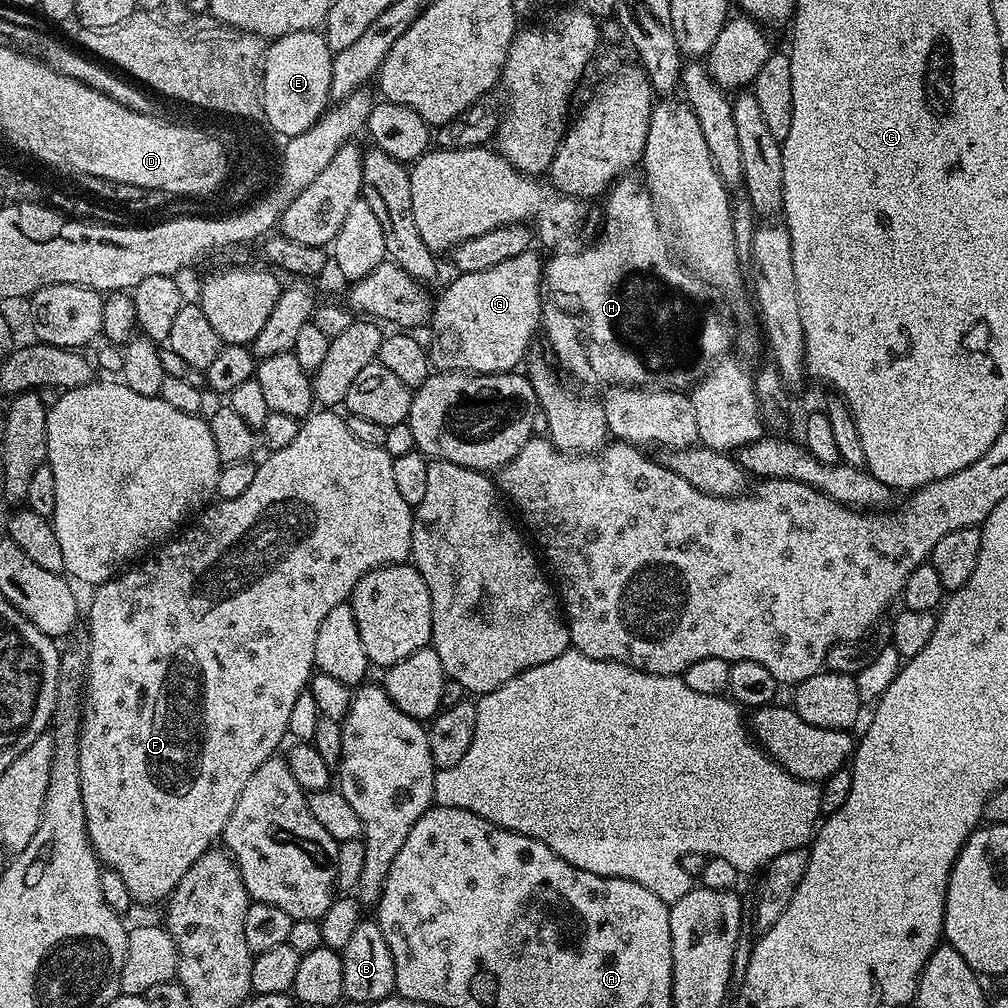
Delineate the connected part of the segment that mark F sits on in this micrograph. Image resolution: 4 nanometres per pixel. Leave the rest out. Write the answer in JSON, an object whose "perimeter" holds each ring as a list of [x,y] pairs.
{"perimeter":[[[316,410],[305,416],[290,446],[268,452],[265,460],[257,463],[254,482],[250,482],[239,498],[220,500],[205,507],[204,517],[197,524],[189,523],[147,558],[123,569],[93,591],[96,593],[88,608],[88,675],[82,696],[79,734],[82,806],[86,810],[88,837],[92,839],[97,857],[111,871],[122,874],[122,882],[126,882],[126,890],[130,890],[137,905],[167,901],[178,882],[182,882],[186,870],[215,845],[212,844],[215,840],[217,843],[223,837],[230,810],[234,810],[242,786],[246,786],[250,774],[254,774],[262,762],[273,759],[275,752],[272,751],[288,731],[290,710],[298,696],[309,687],[316,663],[314,642],[318,639],[322,618],[351,597],[354,586],[371,568],[402,564],[412,555],[414,510],[402,499],[402,494],[398,494],[393,456],[384,448],[358,442],[358,438],[350,434],[347,419],[338,413],[336,410]]]}

